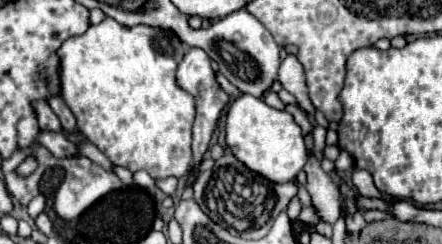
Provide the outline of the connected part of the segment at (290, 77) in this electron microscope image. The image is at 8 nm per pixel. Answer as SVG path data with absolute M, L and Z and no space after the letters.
M288 54L288 56L284 58L284 62L280 64L280 70L278 70L278 80L280 80L280 84L282 84L290 94L296 96L298 106L304 108L310 116L314 116L316 108L314 108L312 100L308 98L308 88L306 88L302 64L298 62L296 56Z

